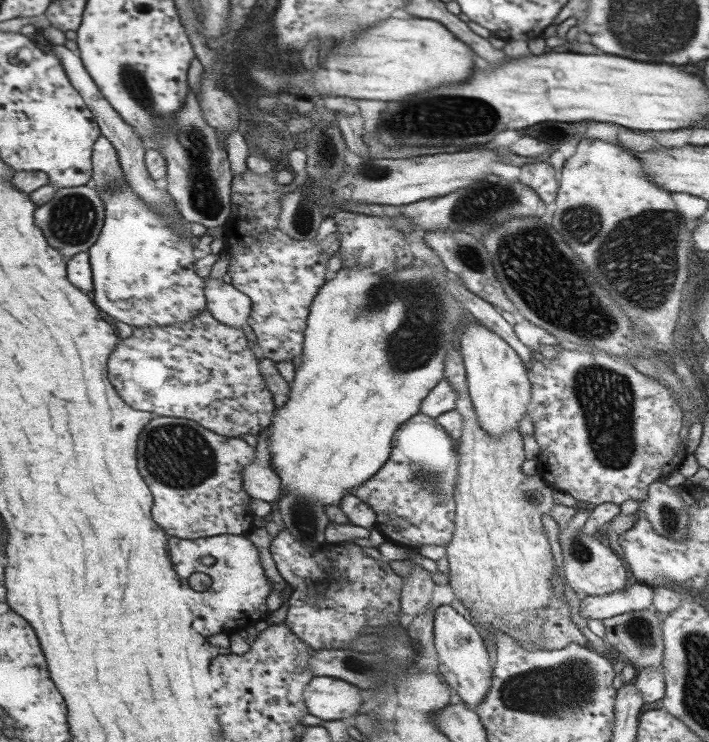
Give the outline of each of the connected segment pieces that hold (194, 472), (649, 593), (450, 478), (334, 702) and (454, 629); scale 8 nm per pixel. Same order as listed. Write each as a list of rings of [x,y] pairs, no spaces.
[[[155,416],[141,438],[139,458],[142,458],[142,474],[146,474],[146,480],[154,486],[157,498],[154,518],[166,526],[171,536],[197,540],[218,535],[242,535],[252,526],[252,522],[238,520],[252,518],[250,494],[244,487],[244,470],[246,465],[255,461],[257,450],[254,447],[241,437],[225,437],[198,421],[174,416]]]
[[[635,583],[626,590],[608,595],[588,596],[581,600],[580,614],[586,619],[601,620],[652,608],[654,592],[650,585]]]
[[[418,413],[406,421],[402,430],[398,429],[398,446],[394,446],[394,458],[389,457],[386,470],[374,478],[374,482],[365,481],[358,489],[350,490],[350,494],[362,499],[372,506],[378,516],[378,524],[382,524],[382,532],[386,540],[408,548],[423,546],[448,546],[456,532],[456,486],[458,474],[458,458],[456,458],[456,442],[449,431],[430,415]]]
[[[315,676],[305,689],[309,714],[323,721],[352,721],[363,703],[359,688],[342,679]]]
[[[440,606],[433,621],[434,644],[439,660],[439,671],[448,684],[458,693],[462,702],[470,709],[481,704],[492,684],[493,664],[478,630],[452,608]]]

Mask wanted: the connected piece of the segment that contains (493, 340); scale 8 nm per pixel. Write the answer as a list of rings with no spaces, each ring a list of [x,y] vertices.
[[[480,322],[470,323],[464,329],[460,338],[460,350],[465,361],[465,371],[468,375],[469,395],[473,401],[480,425],[490,435],[502,436],[506,432],[518,429],[522,417],[528,415],[528,406],[533,400],[532,384],[529,382],[528,369],[518,356],[518,353],[505,341],[486,328]]]

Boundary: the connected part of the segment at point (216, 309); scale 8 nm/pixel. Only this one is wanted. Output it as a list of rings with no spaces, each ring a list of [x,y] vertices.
[[[207,278],[209,309],[226,326],[242,328],[252,317],[252,299],[227,279]]]

